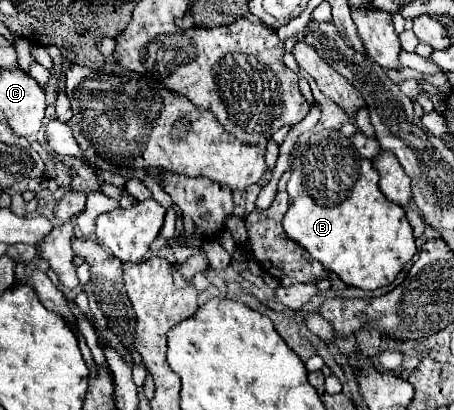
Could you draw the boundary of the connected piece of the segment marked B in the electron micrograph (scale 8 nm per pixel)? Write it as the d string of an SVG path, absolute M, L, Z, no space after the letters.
M338 130L310 134L310 138L298 144L292 152L292 176L288 180L290 208L284 216L284 232L290 240L306 248L328 272L334 272L344 284L360 290L388 286L400 274L402 266L416 254L412 226L406 220L404 210L380 192L378 180L380 176L370 160L358 156L350 140Z

